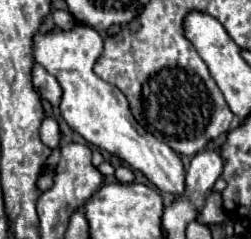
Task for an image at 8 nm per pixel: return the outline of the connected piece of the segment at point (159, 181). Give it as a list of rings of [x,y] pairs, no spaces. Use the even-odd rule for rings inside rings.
[[[74,25],[70,31],[48,31],[48,33],[36,33],[32,39],[34,47],[34,61],[40,63],[50,75],[56,77],[56,81],[62,87],[62,99],[60,99],[60,115],[64,121],[80,133],[88,143],[118,155],[126,163],[132,165],[132,169],[138,169],[144,173],[160,191],[168,193],[182,193],[184,191],[184,167],[178,157],[166,143],[154,139],[138,121],[132,117],[130,103],[124,97],[124,93],[102,81],[94,71],[96,59],[102,55],[102,35],[86,25]]]

